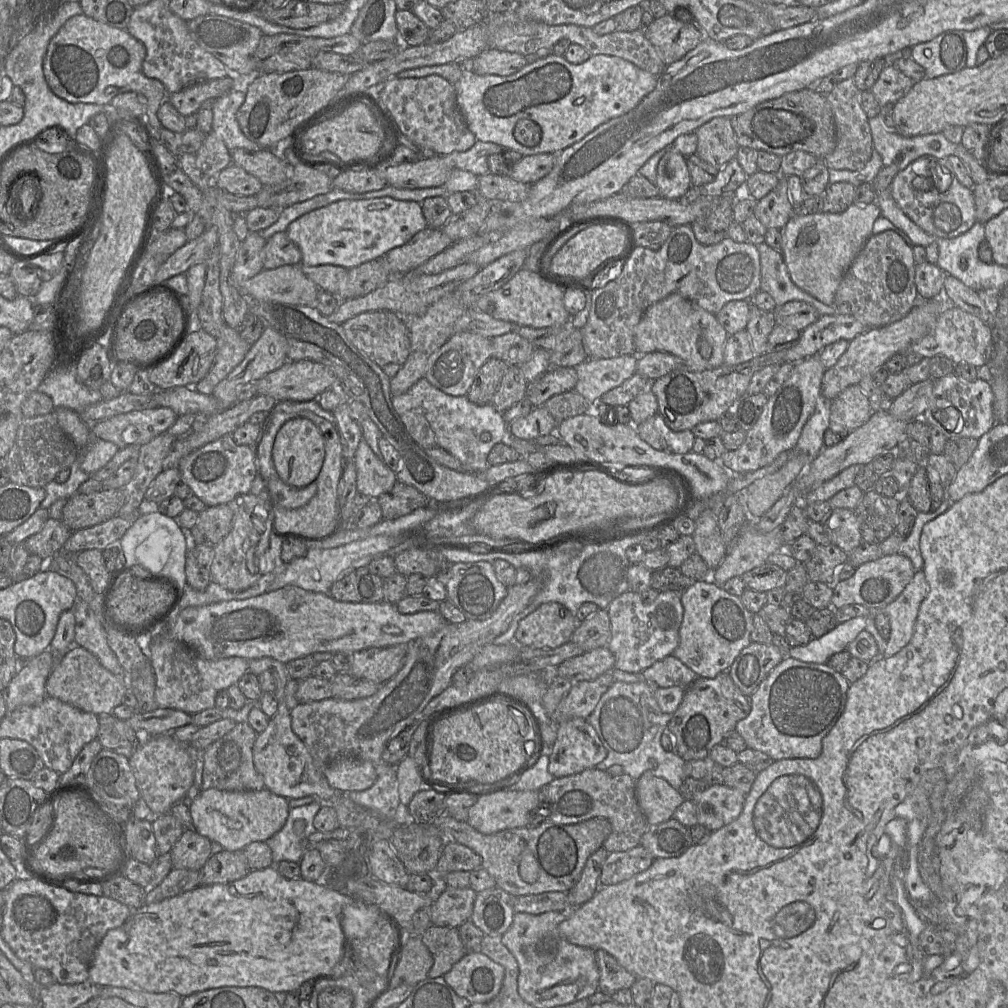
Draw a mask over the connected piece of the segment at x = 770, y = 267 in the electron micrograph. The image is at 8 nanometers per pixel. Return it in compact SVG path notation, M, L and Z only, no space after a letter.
M766 243L755 246L759 251L761 262L760 290L773 297L777 308L787 302L802 301L813 306L819 316L838 315L834 304L827 306L821 303L793 283L781 251L774 250Z

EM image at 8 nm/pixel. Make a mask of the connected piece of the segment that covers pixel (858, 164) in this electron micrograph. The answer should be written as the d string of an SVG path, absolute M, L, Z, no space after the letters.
M853 78L840 81L827 95L831 105L835 129L836 147L832 153L823 159L828 169L857 171L864 168L869 161L873 151L872 135L868 122L868 116L862 109L860 103L861 91L857 88Z

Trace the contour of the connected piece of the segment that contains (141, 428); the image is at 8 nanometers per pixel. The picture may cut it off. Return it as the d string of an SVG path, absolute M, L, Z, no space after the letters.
M168 407L132 411L98 421L91 433L114 443L119 449L134 444L142 446L166 432L177 418Z

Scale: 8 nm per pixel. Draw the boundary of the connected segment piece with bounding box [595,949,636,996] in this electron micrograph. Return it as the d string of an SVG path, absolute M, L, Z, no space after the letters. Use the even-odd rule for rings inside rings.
M602 949L595 950L595 962L599 971L598 991L607 996L620 989L630 989L636 981L613 956Z

